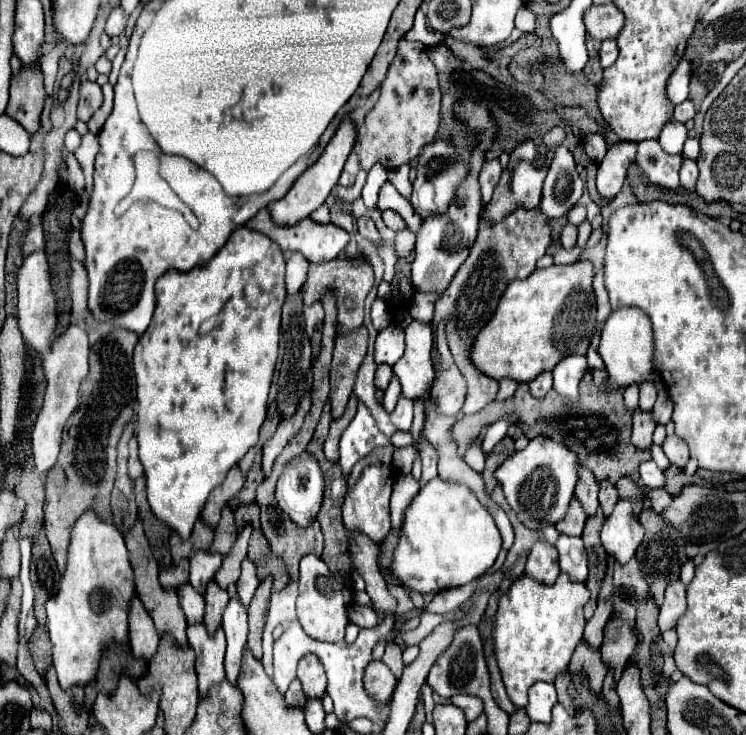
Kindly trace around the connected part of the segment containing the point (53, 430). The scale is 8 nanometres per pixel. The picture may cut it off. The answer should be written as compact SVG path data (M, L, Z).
M34 251L32 255L28 255L18 271L18 325L22 331L22 337L26 341L26 345L40 357L42 363L42 371L46 377L46 393L44 393L44 403L42 409L38 413L38 419L34 423L34 431L32 431L32 457L34 457L34 469L38 473L42 471L50 471L50 467L56 463L58 453L60 453L60 439L62 439L62 429L64 423L68 421L68 417L74 413L74 409L78 407L78 389L80 383L84 381L84 377L88 375L88 335L84 329L80 329L78 325L70 325L68 329L64 329L60 335L56 333L58 329L58 313L56 313L56 297L52 291L52 277L50 277L50 269L48 269L48 261L44 251Z

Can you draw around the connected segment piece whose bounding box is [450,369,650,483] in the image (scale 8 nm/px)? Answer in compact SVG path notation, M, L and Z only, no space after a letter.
M590 369L582 379L578 403L562 401L562 397L556 391L550 391L550 395L546 395L544 399L536 399L530 395L528 383L520 383L516 395L510 397L508 401L492 401L482 411L474 413L474 415L464 415L460 421L456 421L456 425L452 427L450 433L458 445L458 455L464 455L468 443L486 425L494 423L496 419L500 419L504 415L516 413L518 423L524 427L524 433L528 435L528 439L538 437L538 435L548 435L552 439L564 441L572 451L578 453L580 465L590 469L598 483L604 479L612 479L612 483L616 483L620 477L626 477L626 475L636 481L638 479L638 465L642 461L650 459L650 451L640 451L630 443L632 411L626 409L622 403L624 389L604 391L602 381L604 381L604 385L608 381L604 371Z

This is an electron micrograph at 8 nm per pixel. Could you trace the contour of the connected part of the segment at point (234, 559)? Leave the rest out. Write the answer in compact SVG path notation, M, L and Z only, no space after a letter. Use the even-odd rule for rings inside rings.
M244 527L242 533L238 535L238 541L234 543L234 547L230 549L230 553L224 557L224 563L220 567L220 571L216 573L216 583L220 587L224 587L226 591L232 591L238 577L240 577L240 563L242 559L246 559L246 551L248 551L248 539L250 539L252 529Z

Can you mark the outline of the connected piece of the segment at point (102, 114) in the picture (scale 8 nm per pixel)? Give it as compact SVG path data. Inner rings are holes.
M106 83L102 87L102 91L104 91L104 103L102 103L101 107L92 115L87 123L88 129L92 133L99 133L101 131L108 115L110 115L110 111L112 111L112 97L114 97L112 85Z

